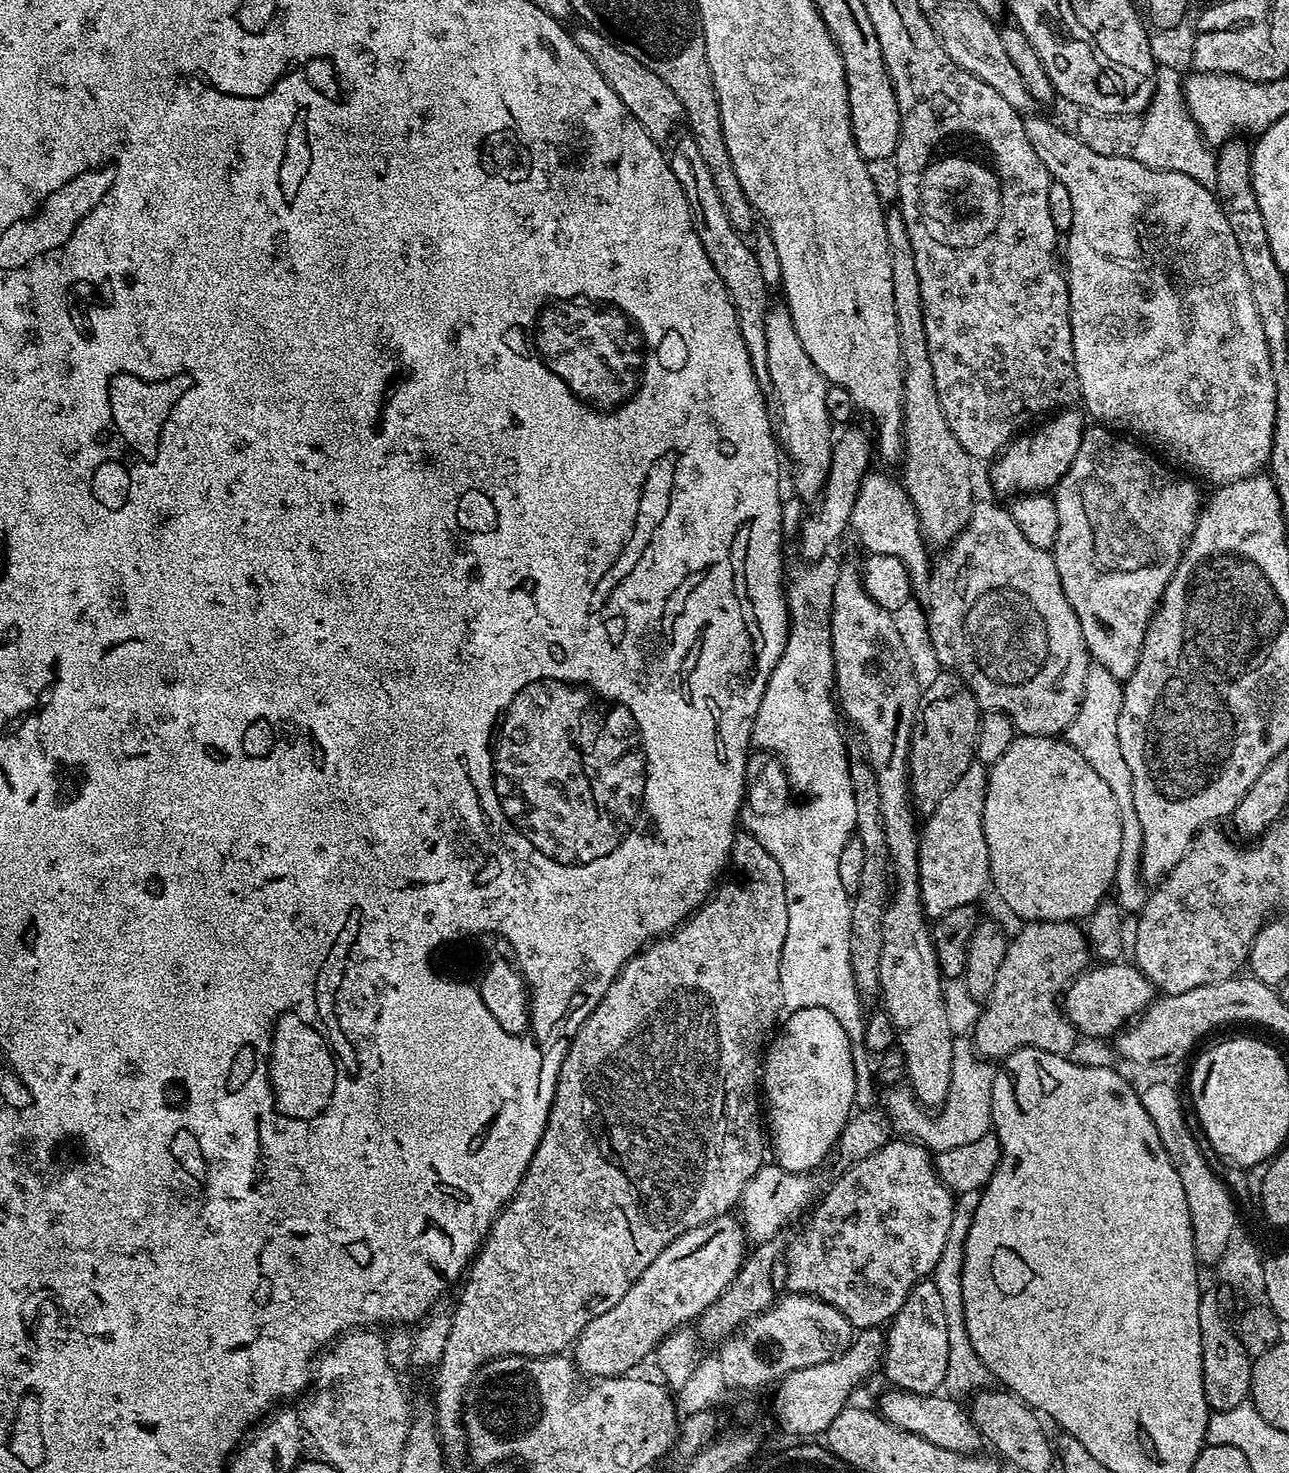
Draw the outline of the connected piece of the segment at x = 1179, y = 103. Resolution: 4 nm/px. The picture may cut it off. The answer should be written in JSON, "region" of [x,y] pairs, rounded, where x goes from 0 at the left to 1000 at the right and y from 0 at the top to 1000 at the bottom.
{"region":[[[899,45],[897,48],[896,62],[886,80],[885,91],[877,103],[880,109],[891,113],[915,117],[926,121],[930,126],[943,130],[944,126],[944,105],[931,90],[931,87],[920,72],[918,50]]]}

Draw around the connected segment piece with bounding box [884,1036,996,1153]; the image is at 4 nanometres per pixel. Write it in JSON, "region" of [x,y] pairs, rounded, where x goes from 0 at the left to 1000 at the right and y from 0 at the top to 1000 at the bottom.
{"region":[[[741,704],[739,707],[737,740],[730,752],[727,754],[728,758],[715,753],[714,748],[705,741],[701,740],[700,741],[698,739],[692,739],[688,741],[690,742],[687,744],[687,751],[686,751],[691,766],[694,769],[717,777],[724,783],[749,778],[750,776],[762,773],[762,771],[769,768],[770,766],[772,728],[770,723],[758,716],[752,704]]]}

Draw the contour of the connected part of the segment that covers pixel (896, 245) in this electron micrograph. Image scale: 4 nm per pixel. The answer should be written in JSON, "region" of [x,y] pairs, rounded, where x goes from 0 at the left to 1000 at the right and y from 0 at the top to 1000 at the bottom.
{"region":[[[690,141],[687,143],[686,150],[687,151],[687,164],[689,165],[689,172],[690,172],[690,189],[694,191],[694,216],[697,216],[697,232],[698,233],[698,240],[701,244],[701,309],[700,310],[701,323],[700,322],[700,328],[703,335],[706,338],[706,341],[709,341],[711,344],[711,348],[714,352],[714,358],[717,361],[718,367],[723,371],[725,371],[725,369],[735,371],[745,363],[745,360],[750,357],[754,351],[754,346],[756,344],[756,339],[754,339],[754,317],[756,317],[756,313],[749,305],[746,305],[746,300],[743,300],[743,297],[740,297],[740,292],[737,292],[737,286],[734,286],[734,281],[731,278],[731,272],[728,271],[728,262],[725,262],[725,248],[721,248],[721,238],[718,235],[718,219],[717,218],[717,211],[715,210],[715,194],[712,194],[712,181],[709,181],[709,167],[706,167],[706,159],[703,156],[703,151],[700,148],[697,141]]]}

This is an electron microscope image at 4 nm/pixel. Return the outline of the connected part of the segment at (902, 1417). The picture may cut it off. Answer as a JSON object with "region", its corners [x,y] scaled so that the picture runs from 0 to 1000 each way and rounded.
{"region":[[[689,944],[683,950],[681,958],[687,964],[694,968],[703,971],[706,974],[712,974],[712,976],[718,976],[718,979],[725,979],[725,982],[731,982],[731,984],[742,986],[747,988],[753,988],[764,982],[765,978],[761,975],[759,968],[756,968],[752,957],[748,956],[744,950],[735,946],[713,948],[708,945]]]}

